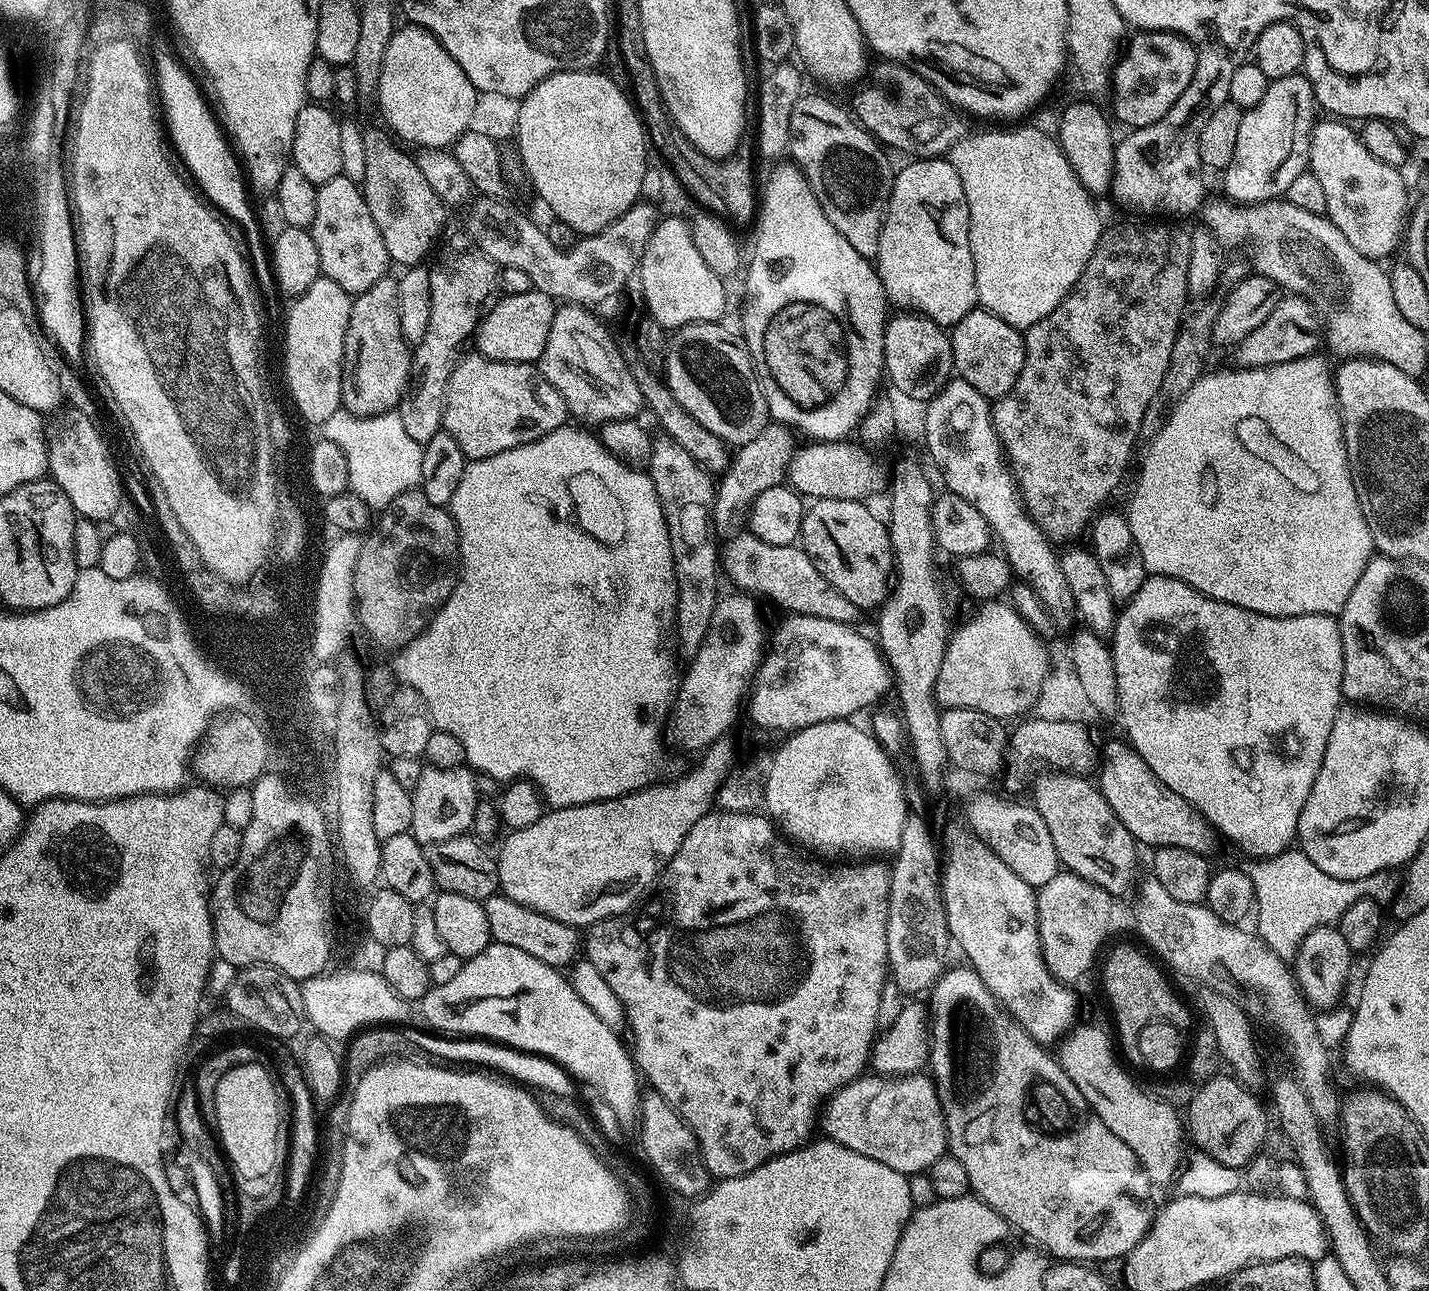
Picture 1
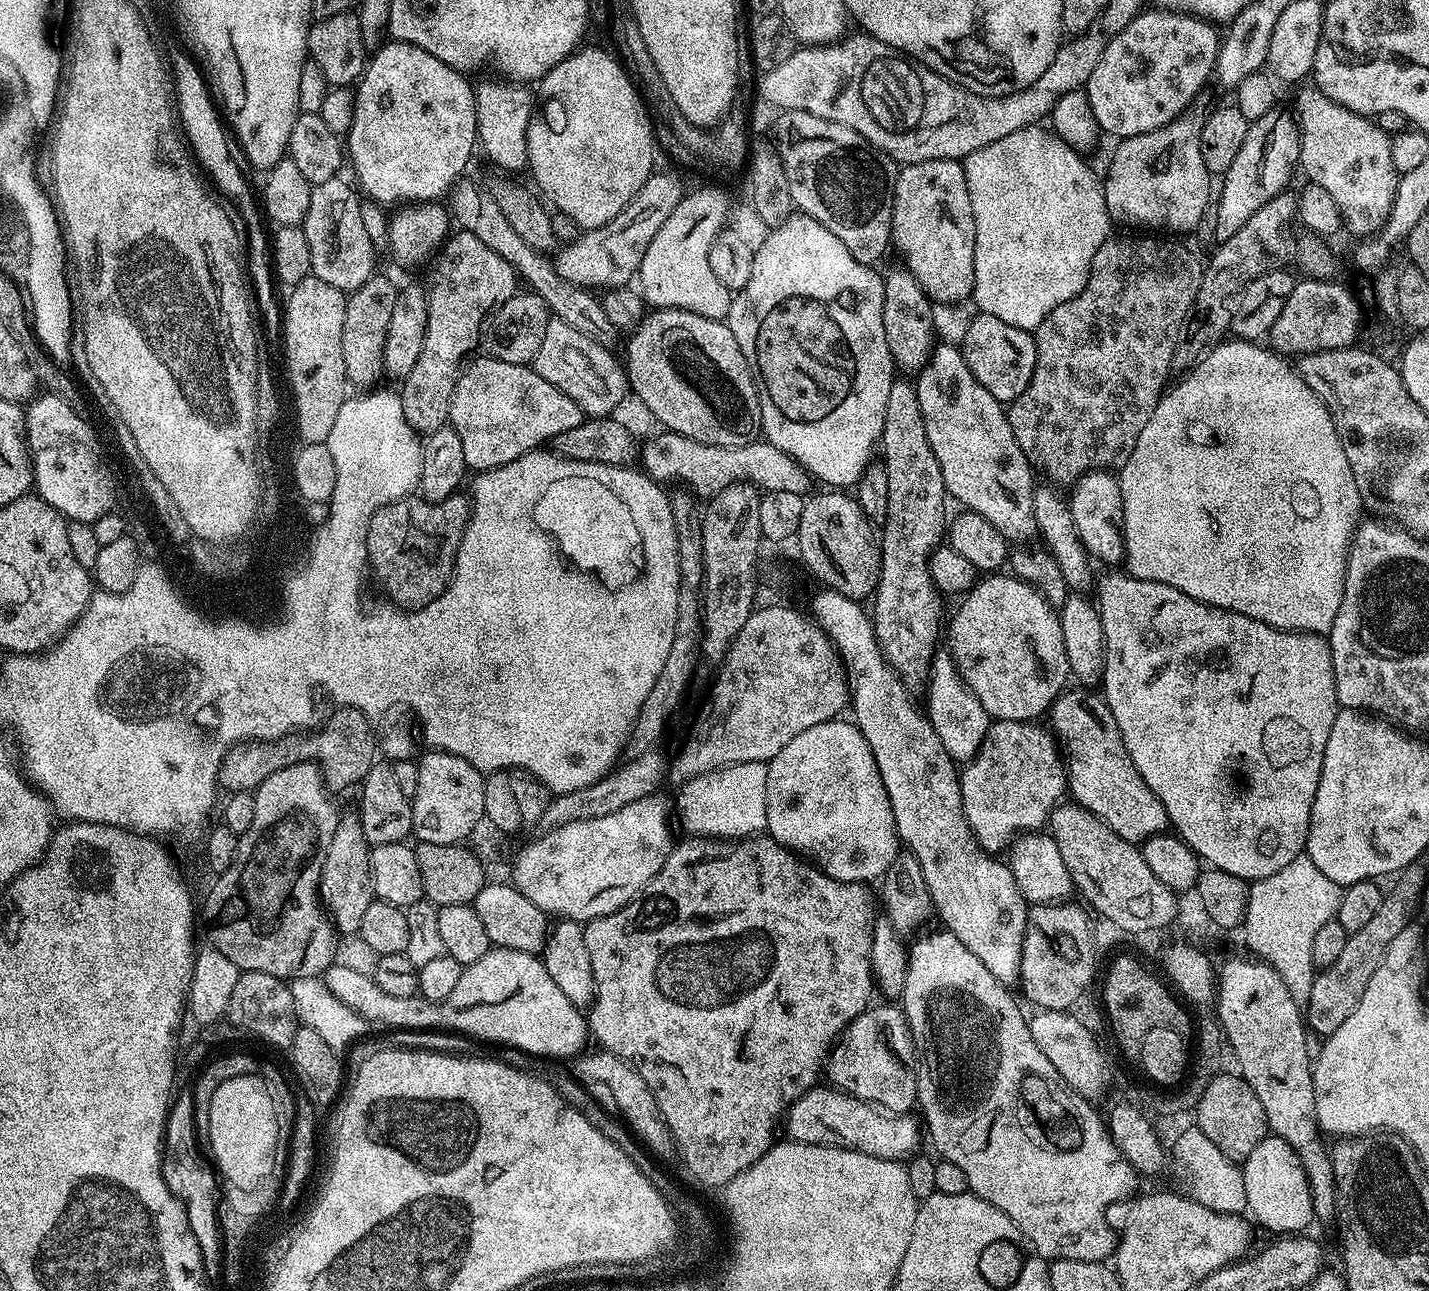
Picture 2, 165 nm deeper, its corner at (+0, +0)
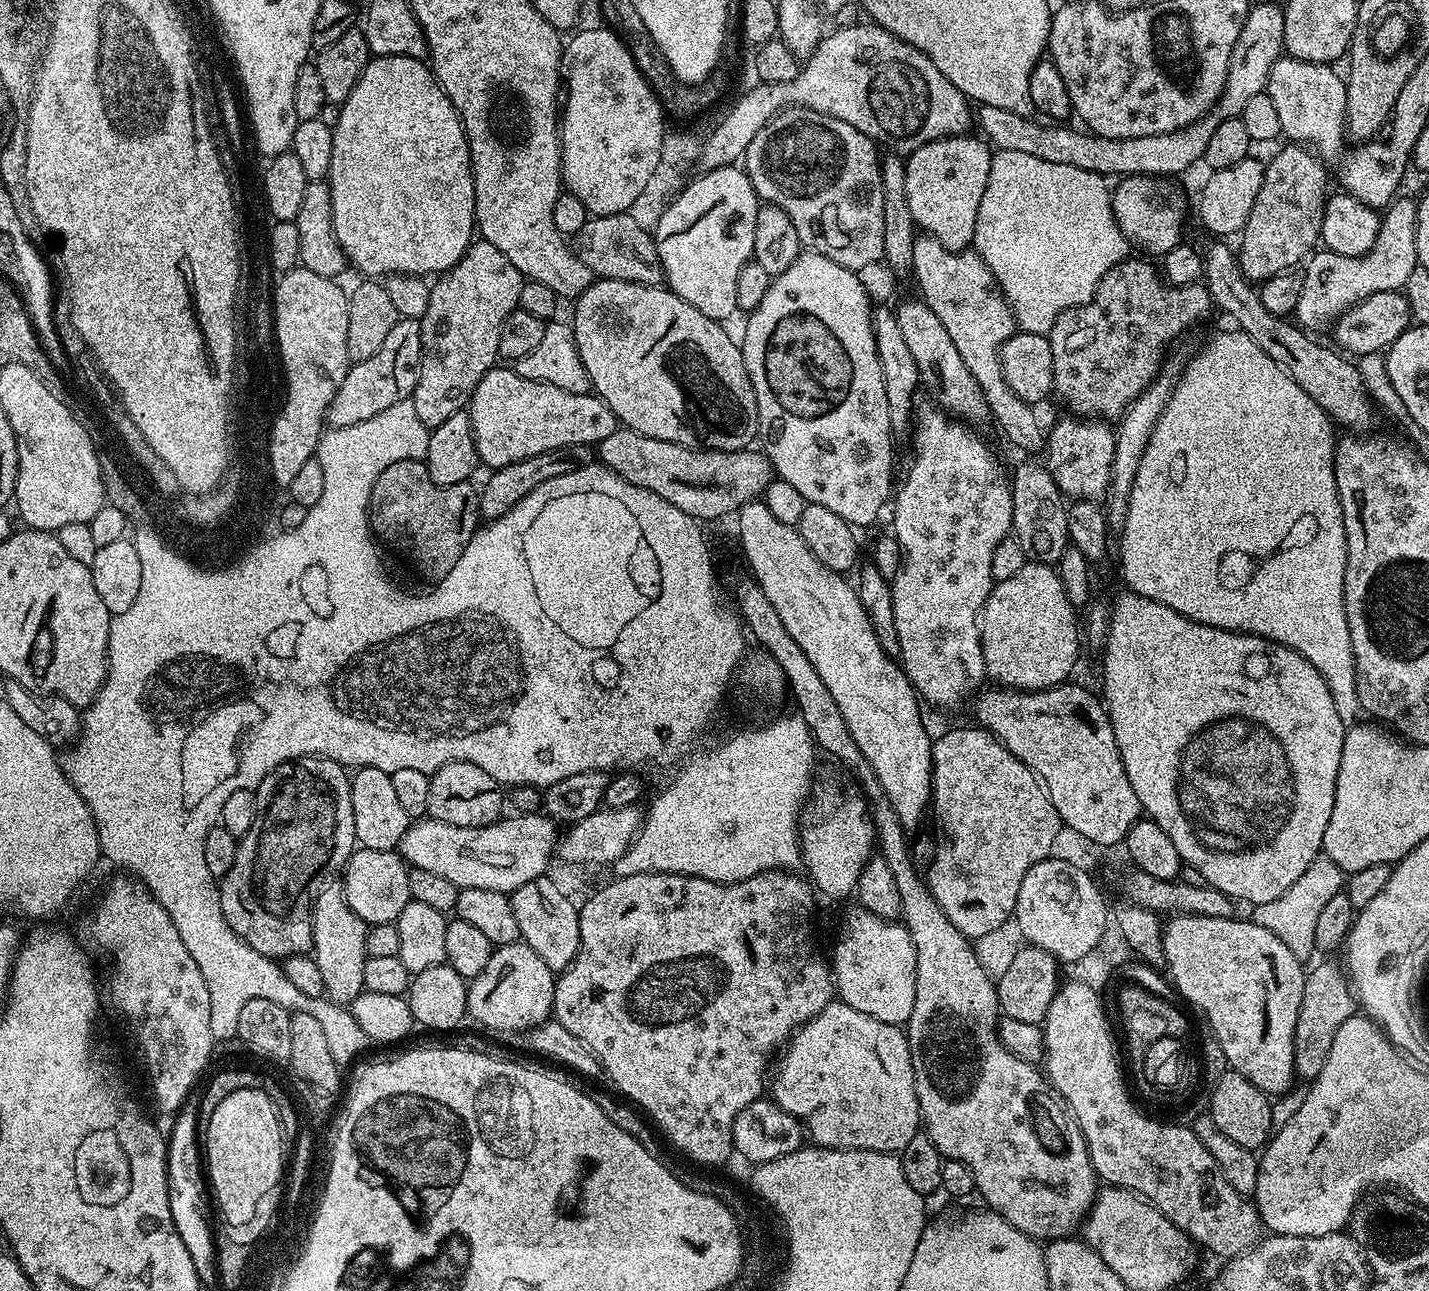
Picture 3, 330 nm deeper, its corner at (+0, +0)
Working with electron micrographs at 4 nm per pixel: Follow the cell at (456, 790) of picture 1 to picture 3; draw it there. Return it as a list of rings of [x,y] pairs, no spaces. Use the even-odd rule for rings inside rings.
[[[450,762],[431,773],[430,806],[428,816],[434,820],[441,820],[450,826],[459,828],[481,828],[487,824],[495,824],[501,819],[506,804],[501,785],[497,784],[486,770],[474,766],[470,762]]]

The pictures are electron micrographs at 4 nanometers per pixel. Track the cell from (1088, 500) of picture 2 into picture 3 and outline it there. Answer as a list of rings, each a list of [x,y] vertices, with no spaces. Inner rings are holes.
[[[1071,418],[1072,420],[1060,420],[1053,426],[1052,432],[1046,436],[1046,467],[1048,473],[1054,478],[1054,482],[1060,487],[1065,497],[1076,500],[1092,500],[1100,502],[1109,495],[1112,486],[1112,459],[1114,458],[1114,446],[1116,445],[1116,433],[1107,423],[1089,422],[1084,418]]]

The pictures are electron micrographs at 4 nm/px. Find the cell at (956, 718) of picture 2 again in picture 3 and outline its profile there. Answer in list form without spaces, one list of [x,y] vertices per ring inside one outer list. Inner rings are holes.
[[[927,402],[928,404],[924,404],[915,409],[914,416],[914,431],[911,433],[912,436],[912,452],[916,457],[912,460],[912,465],[908,468],[908,473],[904,476],[904,481],[899,481],[898,487],[895,489],[894,492],[894,499],[891,501],[890,504],[890,512],[892,508],[892,528],[890,528],[891,535],[895,536],[896,541],[900,543],[900,551],[902,553],[902,559],[900,562],[900,569],[898,570],[898,574],[896,576],[891,577],[890,583],[892,585],[892,597],[894,598],[894,630],[898,630],[898,642],[900,643],[900,655],[898,657],[899,663],[902,665],[904,672],[908,675],[909,680],[912,682],[913,688],[916,689],[917,693],[925,701],[928,700],[930,703],[933,704],[936,708],[960,708],[963,706],[964,703],[971,701],[973,697],[977,695],[981,691],[982,685],[980,683],[985,683],[986,680],[986,673],[984,671],[984,655],[982,654],[982,646],[980,645],[980,613],[984,610],[984,603],[986,602],[986,598],[992,592],[993,586],[993,579],[992,575],[990,574],[990,558],[994,556],[994,550],[998,542],[1002,540],[1002,538],[1006,538],[1010,535],[1012,530],[1012,490],[1010,487],[1010,480],[1009,477],[1006,475],[1004,476],[1004,472],[1002,469],[999,468],[998,465],[995,464],[996,456],[994,453],[988,449],[987,444],[984,442],[983,438],[970,432],[967,428],[969,428],[965,423],[945,414],[941,409],[937,408],[935,403]]]

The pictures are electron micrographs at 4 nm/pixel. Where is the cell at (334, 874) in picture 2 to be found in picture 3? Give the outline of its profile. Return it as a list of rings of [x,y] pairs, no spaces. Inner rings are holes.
[[[329,882],[320,889],[312,904],[312,951],[314,968],[319,983],[324,984],[327,999],[333,1002],[350,1002],[364,991],[362,970],[366,970],[369,955],[366,950],[366,934],[369,924],[346,902],[343,883]]]

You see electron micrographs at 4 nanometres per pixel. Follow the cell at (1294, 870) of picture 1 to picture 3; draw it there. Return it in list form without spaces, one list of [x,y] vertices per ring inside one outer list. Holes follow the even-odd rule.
[[[1317,858],[1314,862],[1310,862],[1306,874],[1302,874],[1302,878],[1298,878],[1298,882],[1294,882],[1294,886],[1286,890],[1286,894],[1274,898],[1274,902],[1255,905],[1254,922],[1270,930],[1274,938],[1286,942],[1286,946],[1290,946],[1295,956],[1307,958],[1316,948],[1314,929],[1318,923],[1320,911],[1326,906],[1326,902],[1330,902],[1330,898],[1334,898],[1334,894],[1342,891],[1345,884],[1346,874],[1335,862],[1327,858]]]

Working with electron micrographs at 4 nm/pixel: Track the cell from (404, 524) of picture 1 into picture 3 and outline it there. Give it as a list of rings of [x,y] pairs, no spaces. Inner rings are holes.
[[[403,460],[394,462],[378,474],[378,482],[374,482],[370,502],[368,503],[368,522],[377,541],[385,540],[393,544],[426,579],[439,582],[454,570],[454,562],[462,554],[462,550],[470,542],[481,523],[480,493],[471,483],[451,484],[442,486],[436,484],[428,473],[424,460]]]

